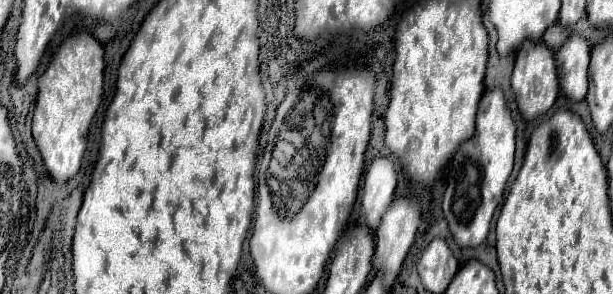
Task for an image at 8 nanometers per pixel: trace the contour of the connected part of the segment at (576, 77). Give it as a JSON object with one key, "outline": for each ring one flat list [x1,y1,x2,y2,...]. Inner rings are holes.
{"outline":[[570,34,562,48,556,52,558,78,562,94,570,100,584,100,588,92,588,62,590,44,582,34]]}

